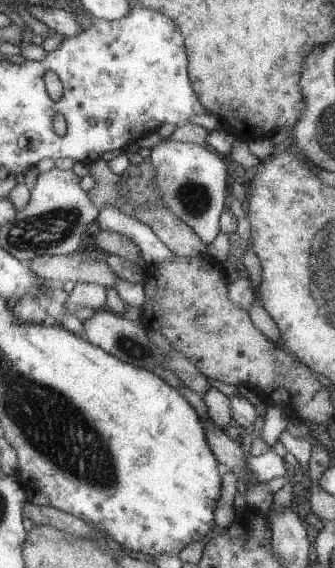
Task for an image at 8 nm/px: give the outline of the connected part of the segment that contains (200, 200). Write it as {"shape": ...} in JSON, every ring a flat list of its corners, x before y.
{"shape":[[170,138,162,139,161,143,151,149,150,159,153,160,153,165,157,168,157,187,161,190,163,203,180,220,188,223,195,230,195,233,205,240,206,244,212,244,216,240,216,236,220,234,220,216,224,212,226,196,228,196,226,186,228,186,229,170,224,156,208,145,185,143]]}

